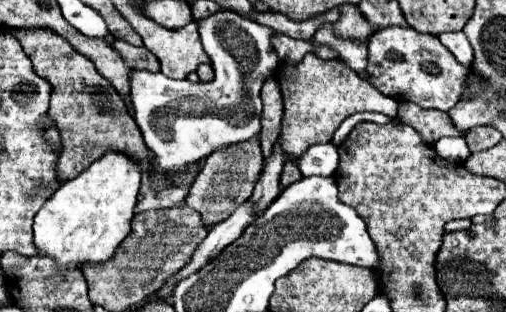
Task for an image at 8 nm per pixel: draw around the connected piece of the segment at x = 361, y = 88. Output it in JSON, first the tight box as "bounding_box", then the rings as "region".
{"bounding_box":[275,53,399,157],"region":[[[307,53],[297,65],[281,63],[275,71],[275,79],[281,85],[285,105],[279,143],[289,157],[305,153],[315,143],[329,143],[339,125],[353,113],[377,111],[393,119],[397,117],[399,103],[393,97],[379,93],[365,77],[349,71],[349,67],[345,67],[339,59],[323,61],[313,53]]]}

